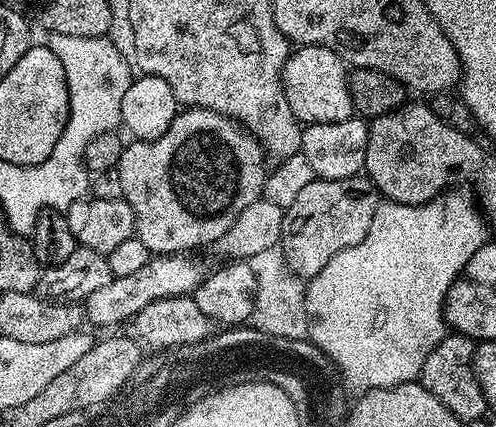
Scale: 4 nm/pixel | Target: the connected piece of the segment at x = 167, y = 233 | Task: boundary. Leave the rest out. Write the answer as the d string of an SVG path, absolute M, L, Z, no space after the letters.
M191 107L182 110L175 117L175 121L171 121L171 129L167 129L167 133L163 133L163 137L126 142L115 170L119 173L121 198L127 201L127 205L131 205L131 209L135 213L135 221L137 222L136 238L141 239L143 245L147 245L147 249L153 255L189 253L197 249L197 246L205 247L208 243L209 246L216 244L217 239L223 233L227 233L227 229L231 229L231 225L235 225L235 217L239 217L239 213L243 213L243 209L247 209L247 205L251 205L256 199L262 198L262 191L267 176L265 159L267 160L265 148L257 142L257 138L251 132L246 131L244 127L238 125L234 120L227 118L225 115L208 111L202 107Z

